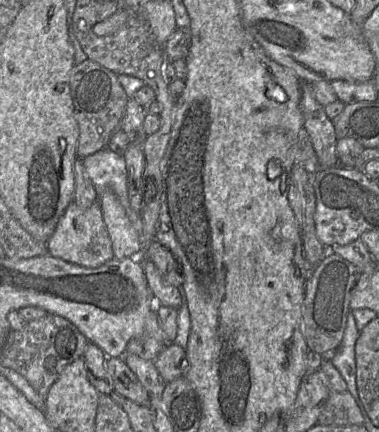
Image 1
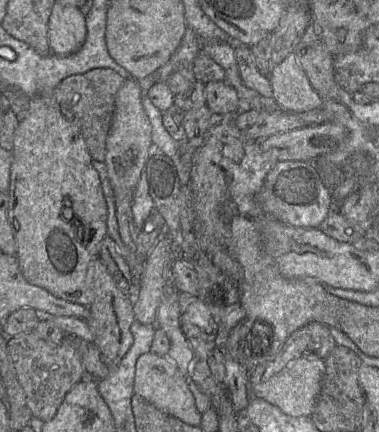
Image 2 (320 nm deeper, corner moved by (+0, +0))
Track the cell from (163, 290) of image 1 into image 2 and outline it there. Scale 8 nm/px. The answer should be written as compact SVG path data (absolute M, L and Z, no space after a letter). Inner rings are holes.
M180 292L179 304L182 319L188 320L208 335L215 335L220 330L219 321L199 297Z

